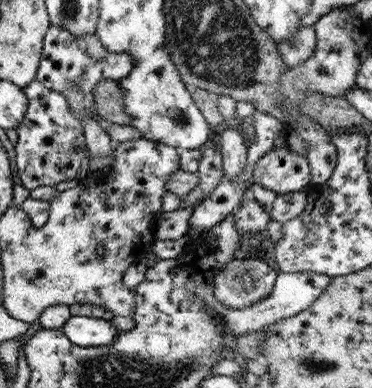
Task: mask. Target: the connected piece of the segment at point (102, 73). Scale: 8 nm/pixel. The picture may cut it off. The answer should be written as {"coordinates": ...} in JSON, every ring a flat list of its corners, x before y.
{"coordinates":[[50,24,42,40,41,60,39,60,39,66,37,66,37,72,35,72,33,80,41,83,46,89,63,95,69,103,71,115,79,123,87,114,105,130,109,122,95,112,93,87,103,79,118,81,120,78,127,76,131,72,133,64,135,64,133,57,125,51,107,53,105,59,97,61,87,54,83,45,80,45,79,39,73,37,69,31,63,29,63,27]]}

